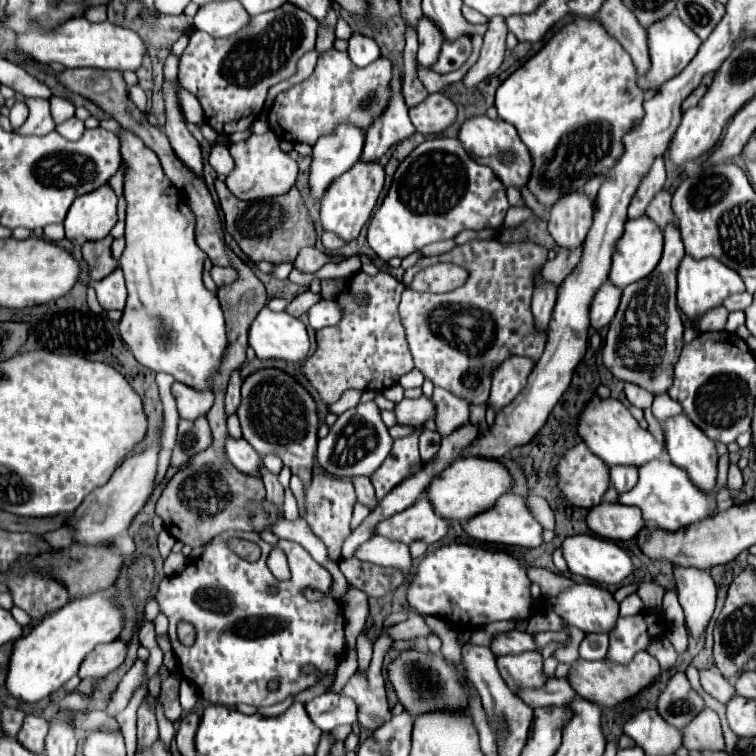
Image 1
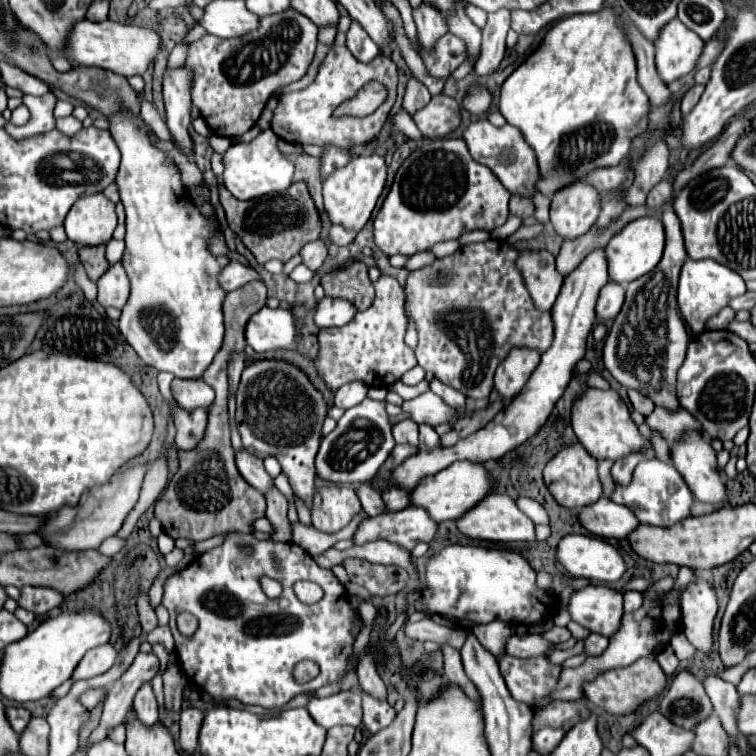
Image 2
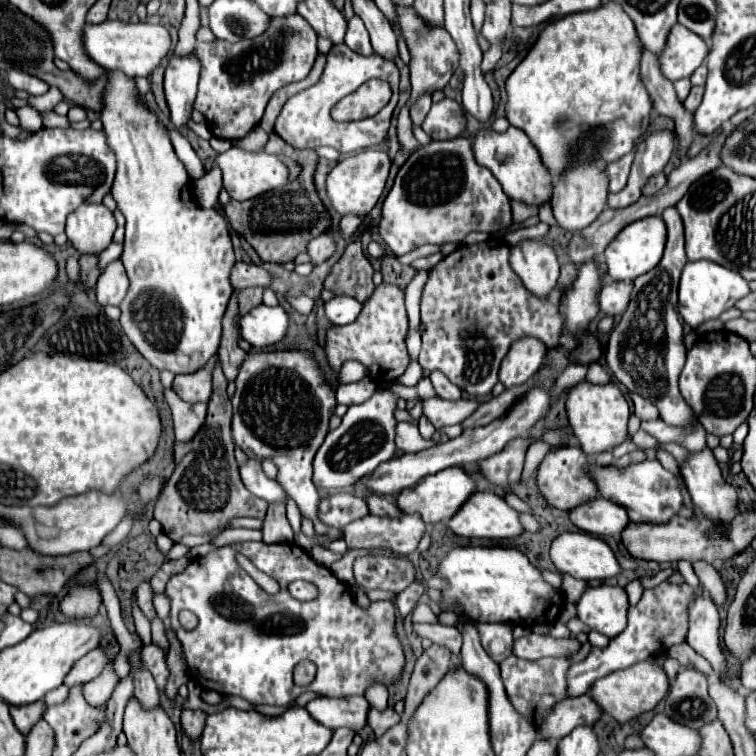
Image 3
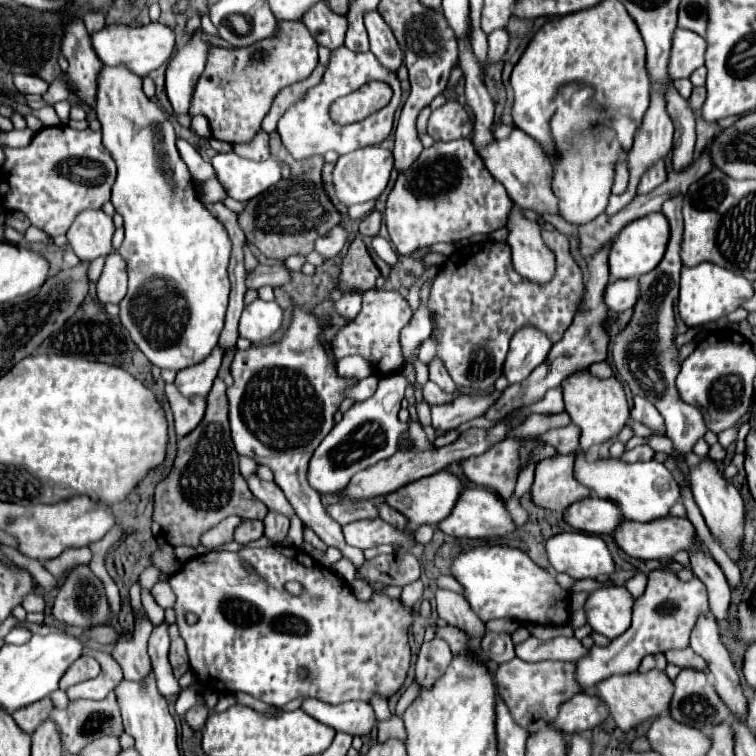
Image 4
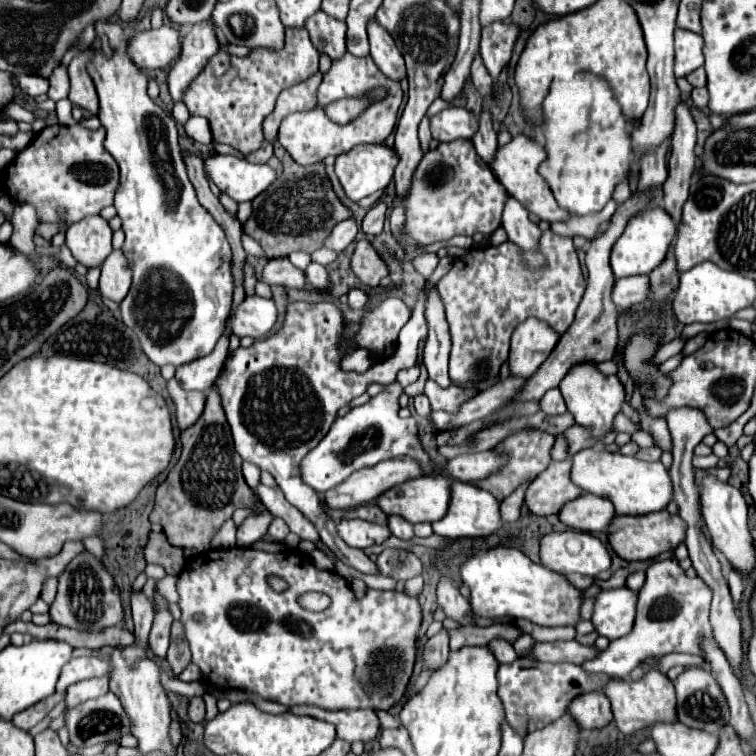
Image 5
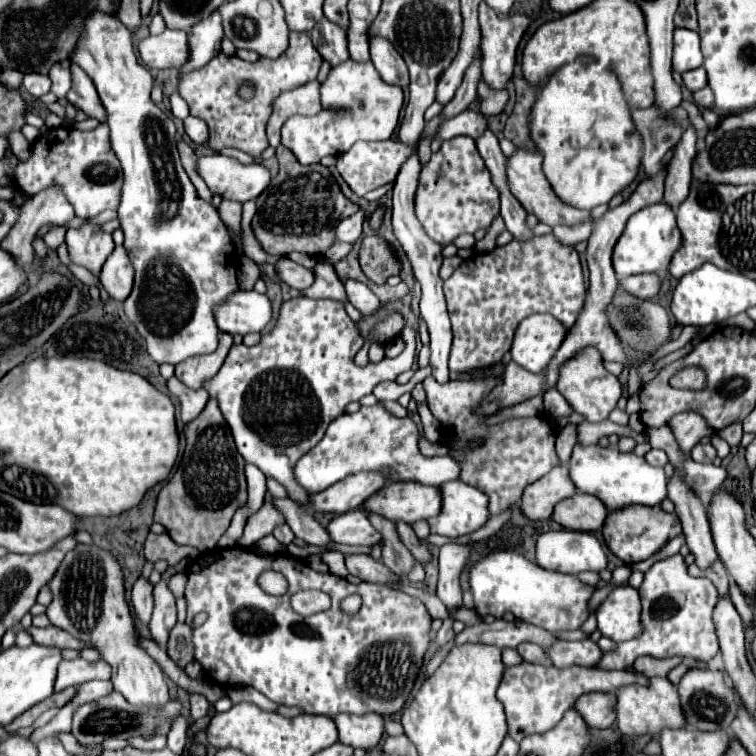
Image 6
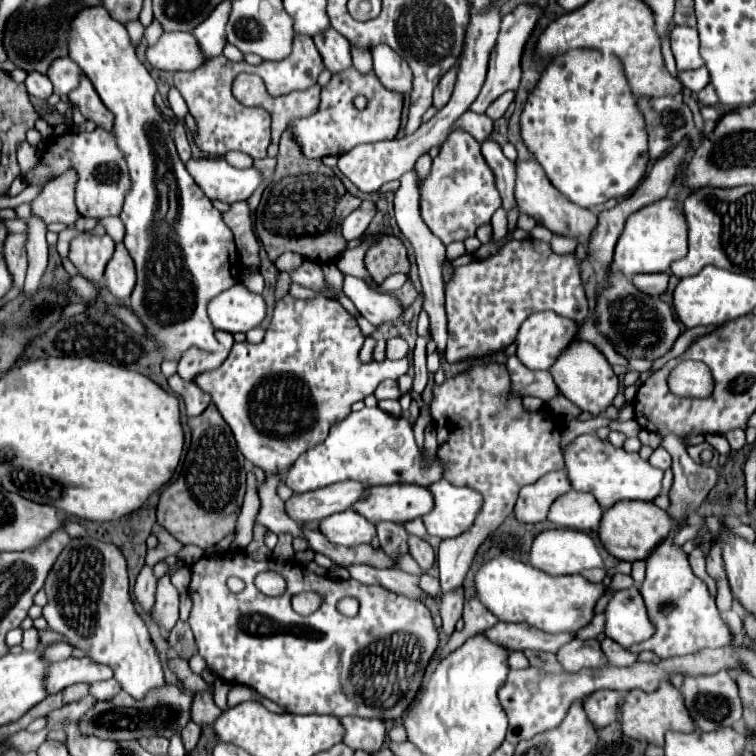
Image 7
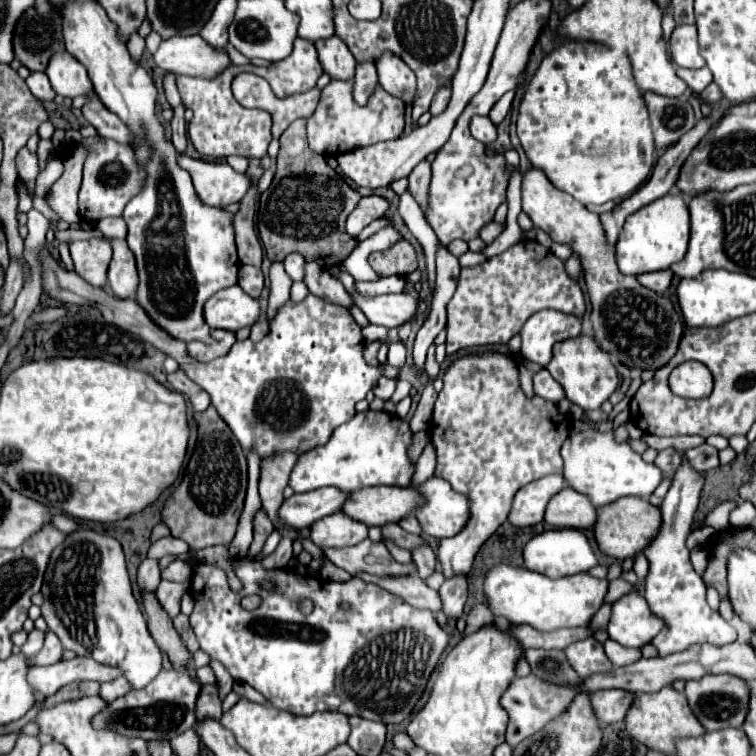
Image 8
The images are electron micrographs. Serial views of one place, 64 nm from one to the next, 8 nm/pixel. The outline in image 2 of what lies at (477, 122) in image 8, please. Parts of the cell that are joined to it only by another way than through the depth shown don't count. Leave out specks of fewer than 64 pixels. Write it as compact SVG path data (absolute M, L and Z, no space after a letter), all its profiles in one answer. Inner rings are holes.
M440 94L434 96L430 104L414 116L414 120L426 138L444 138L460 126L462 114L454 98Z

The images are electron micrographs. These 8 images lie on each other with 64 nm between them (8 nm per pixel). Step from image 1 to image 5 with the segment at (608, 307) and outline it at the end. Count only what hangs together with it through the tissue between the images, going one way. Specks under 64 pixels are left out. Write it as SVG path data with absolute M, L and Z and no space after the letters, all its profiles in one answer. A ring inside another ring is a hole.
M628 276L620 278L614 284L612 300L618 304L618 308L632 308L636 304L642 304L648 298L650 278L648 276Z

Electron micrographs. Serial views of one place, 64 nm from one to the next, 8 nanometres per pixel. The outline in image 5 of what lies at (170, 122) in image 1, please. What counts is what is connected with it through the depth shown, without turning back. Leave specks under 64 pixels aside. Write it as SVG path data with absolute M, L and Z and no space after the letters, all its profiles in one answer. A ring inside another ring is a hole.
M204 20L200 24L194 24L184 40L182 40L182 54L180 58L172 64L168 84L170 84L170 94L174 100L182 100L184 86L196 78L206 62L220 50L218 38L216 38L216 24L214 20Z

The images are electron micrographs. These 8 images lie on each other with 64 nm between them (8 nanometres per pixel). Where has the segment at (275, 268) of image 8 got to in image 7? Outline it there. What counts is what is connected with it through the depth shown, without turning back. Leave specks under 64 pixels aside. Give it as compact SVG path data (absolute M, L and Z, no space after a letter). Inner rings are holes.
M278 272L276 274L276 290L274 290L274 298L276 302L282 300L286 294L288 294L288 288L290 288L290 276L286 272Z

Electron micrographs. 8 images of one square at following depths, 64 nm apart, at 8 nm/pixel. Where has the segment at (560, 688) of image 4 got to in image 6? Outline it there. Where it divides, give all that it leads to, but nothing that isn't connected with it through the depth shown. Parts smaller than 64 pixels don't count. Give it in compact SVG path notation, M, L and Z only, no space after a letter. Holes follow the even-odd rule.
M522 662L518 666L506 668L504 678L498 688L498 700L504 704L506 718L508 718L508 736L512 740L520 742L522 738L530 734L542 734L550 728L554 728L566 710L574 706L574 702L588 692L616 692L618 688L630 686L630 684L648 684L650 678L644 676L638 670L626 668L626 670L604 670L604 668L544 668L540 664Z

